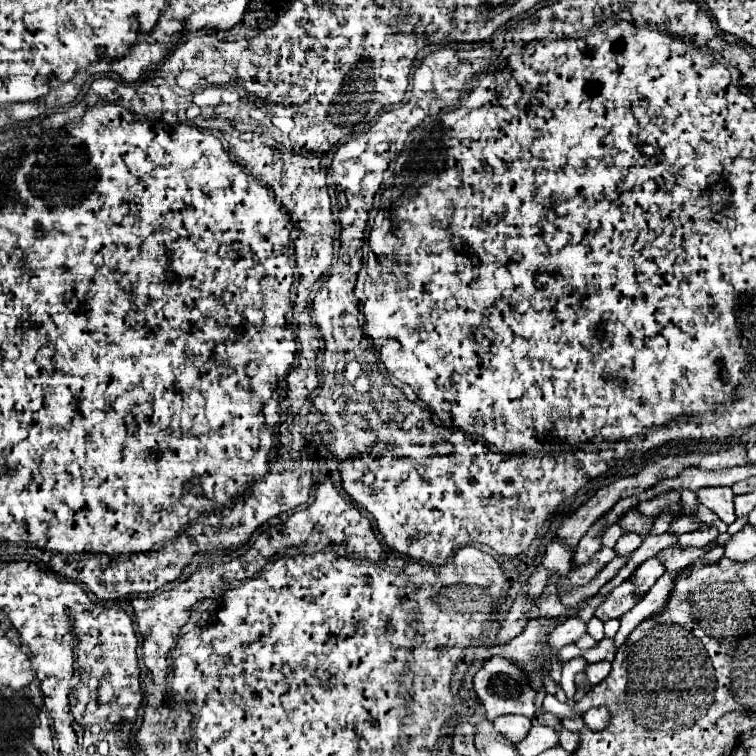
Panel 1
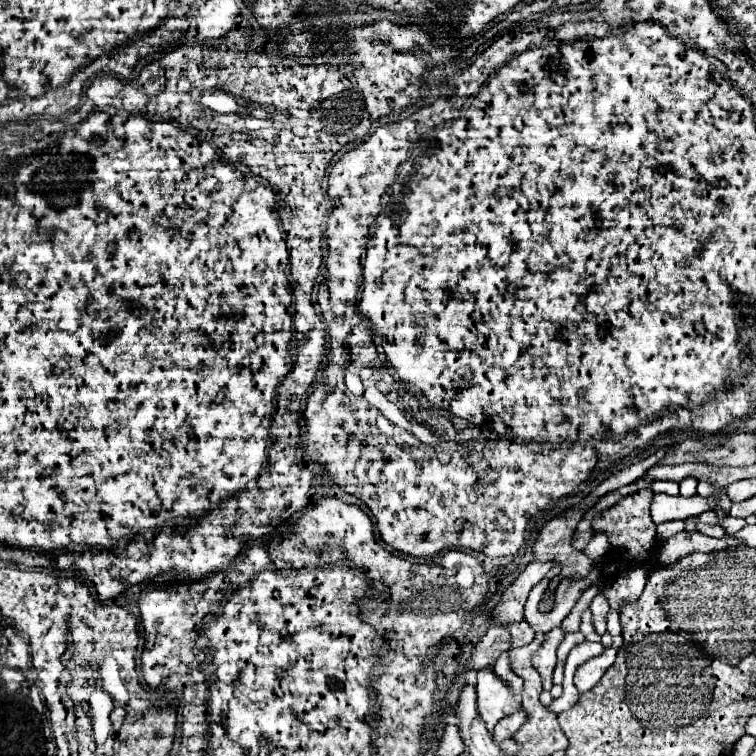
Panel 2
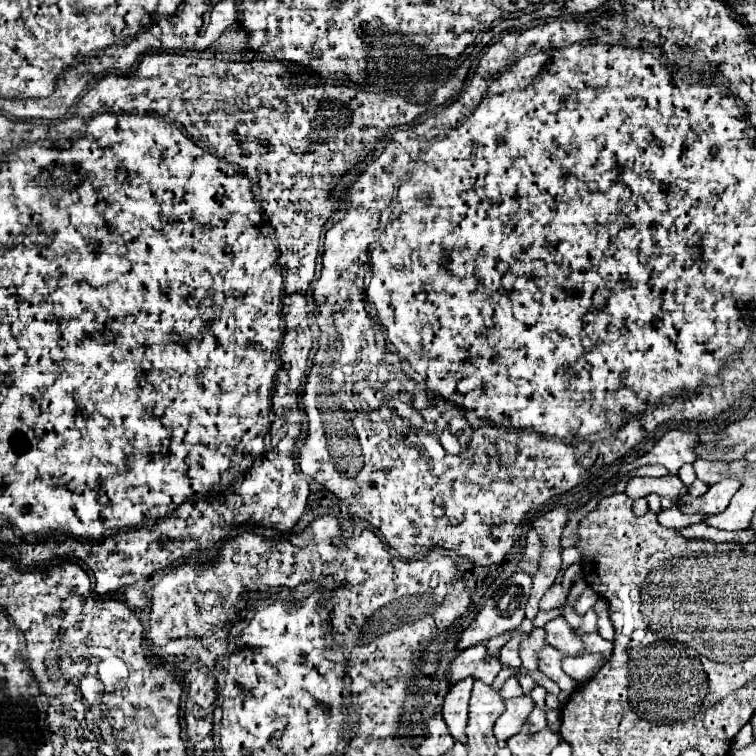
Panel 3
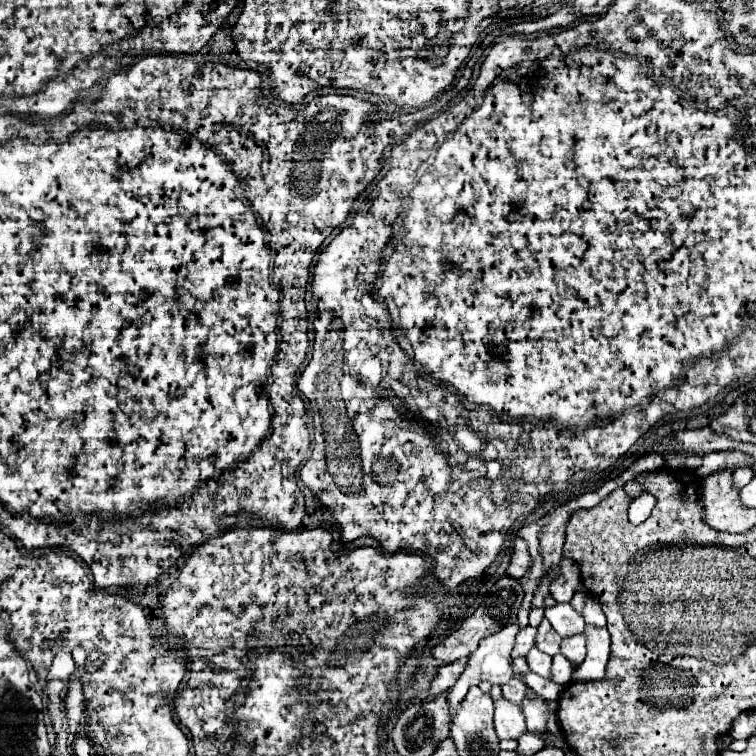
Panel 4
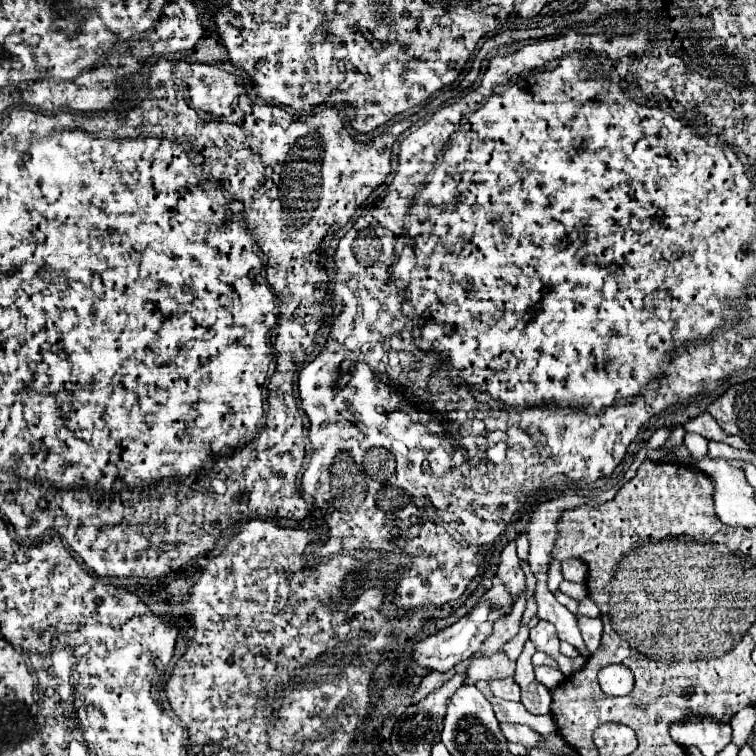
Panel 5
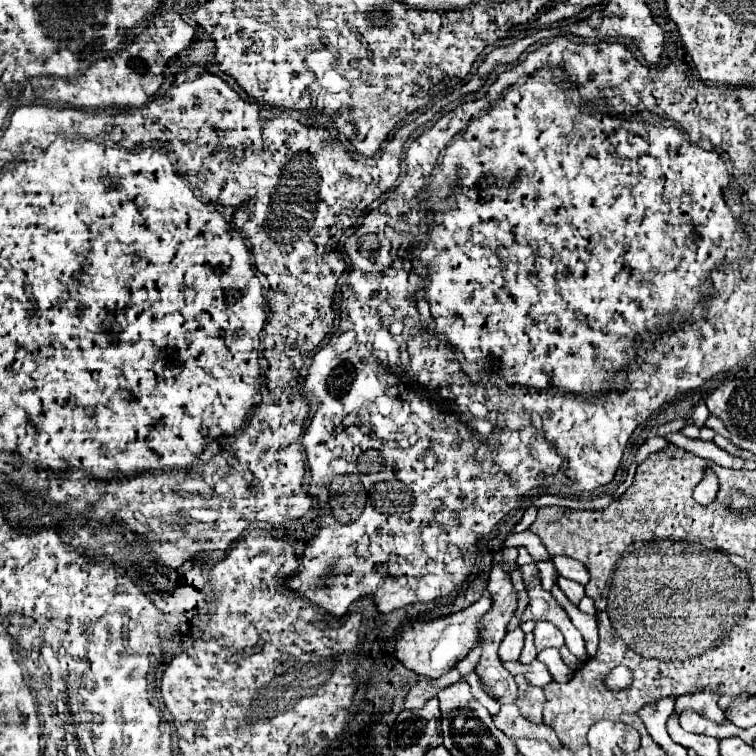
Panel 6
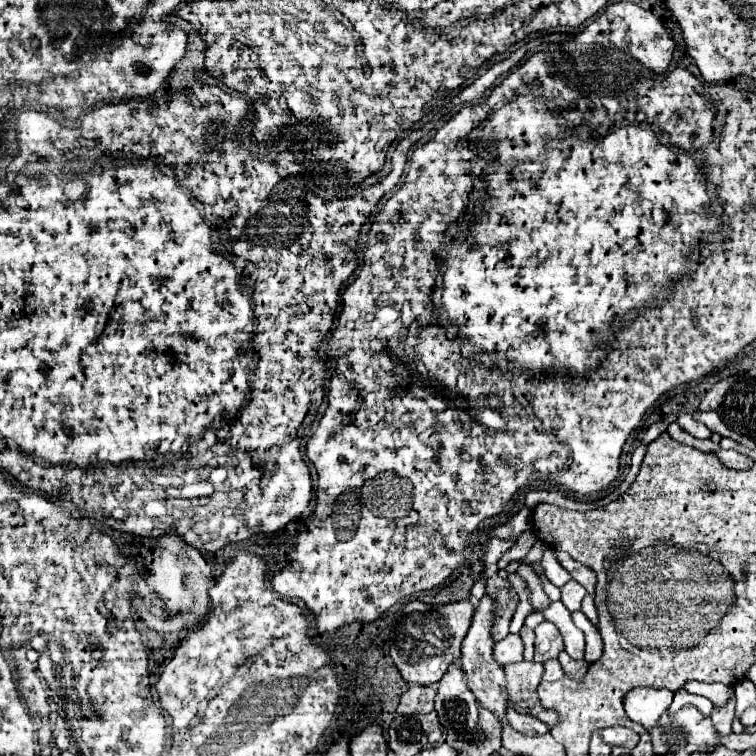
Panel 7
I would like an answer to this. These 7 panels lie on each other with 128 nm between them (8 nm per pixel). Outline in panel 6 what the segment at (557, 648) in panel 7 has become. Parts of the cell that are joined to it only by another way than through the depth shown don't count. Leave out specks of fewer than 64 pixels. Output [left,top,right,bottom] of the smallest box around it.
[534,622,564,650]

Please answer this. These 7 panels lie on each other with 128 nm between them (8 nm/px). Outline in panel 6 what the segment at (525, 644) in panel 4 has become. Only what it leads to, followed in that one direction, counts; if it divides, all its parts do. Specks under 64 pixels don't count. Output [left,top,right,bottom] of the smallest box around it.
[498,628,524,662]

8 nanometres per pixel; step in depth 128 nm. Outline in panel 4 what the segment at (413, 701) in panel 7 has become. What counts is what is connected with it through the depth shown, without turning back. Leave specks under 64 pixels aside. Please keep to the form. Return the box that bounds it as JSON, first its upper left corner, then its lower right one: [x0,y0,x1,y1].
[430,660,464,696]

